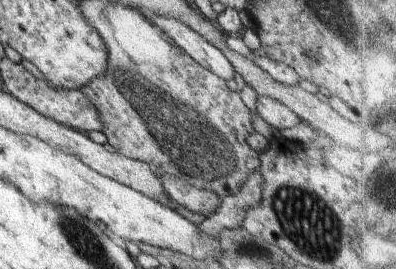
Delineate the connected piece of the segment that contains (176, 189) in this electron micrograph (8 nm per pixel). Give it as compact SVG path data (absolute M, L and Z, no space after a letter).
M159 173L159 177L169 196L176 200L178 204L184 206L186 210L209 213L212 216L220 207L221 201L219 201L219 196L216 196L216 193L208 193L206 190L197 189L194 185L189 185L172 175Z

